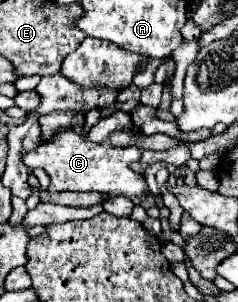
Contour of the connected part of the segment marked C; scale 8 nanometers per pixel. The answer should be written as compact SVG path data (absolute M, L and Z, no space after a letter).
M66 128L54 134L50 140L44 140L36 150L22 156L24 164L30 170L42 168L50 176L50 192L106 192L106 194L122 194L128 198L144 198L148 194L148 184L144 176L130 170L130 162L140 158L140 150L136 146L130 148L114 148L110 142L94 144L86 136L76 134L72 128Z

